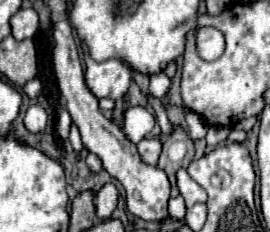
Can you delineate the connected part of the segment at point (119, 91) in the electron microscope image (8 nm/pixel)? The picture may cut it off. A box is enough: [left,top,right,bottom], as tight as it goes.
[84,44,132,98]

